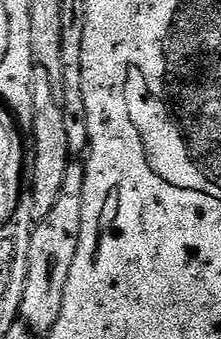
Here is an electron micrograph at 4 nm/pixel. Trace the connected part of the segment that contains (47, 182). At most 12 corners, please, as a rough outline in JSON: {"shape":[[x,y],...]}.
{"shape":[[45,67],[31,76],[32,209],[51,209],[73,154]]}

